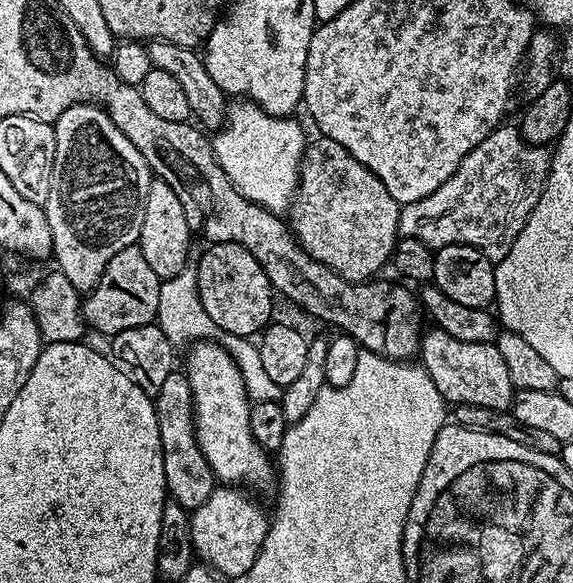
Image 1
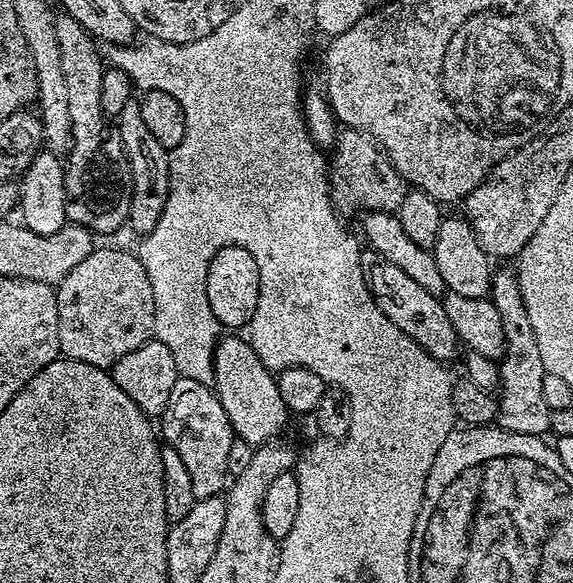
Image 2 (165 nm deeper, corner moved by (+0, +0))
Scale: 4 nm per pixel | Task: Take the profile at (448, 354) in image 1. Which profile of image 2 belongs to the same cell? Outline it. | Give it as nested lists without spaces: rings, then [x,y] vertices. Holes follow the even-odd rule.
[[[368,250],[363,253],[363,263],[366,265],[366,276],[370,281],[372,297],[380,307],[386,318],[398,326],[418,346],[422,346],[435,360],[449,362],[456,356],[458,349],[458,337],[450,318],[446,316],[443,303],[438,299],[435,304],[432,301],[437,298],[431,296],[422,286],[416,288],[418,282],[412,284],[414,278],[409,278],[405,272],[398,270],[391,262],[386,262],[377,257],[376,253]]]

